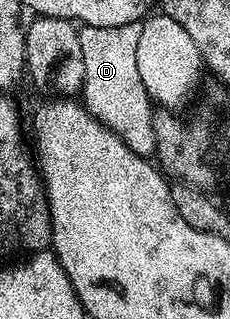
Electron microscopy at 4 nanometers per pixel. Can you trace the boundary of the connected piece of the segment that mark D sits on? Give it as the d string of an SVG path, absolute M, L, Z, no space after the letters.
M142 22L123 27L100 28L83 25L78 31L80 52L84 52L84 84L81 101L98 122L103 122L132 152L149 159L155 153L158 141L154 131L155 107L140 80L136 68L136 44L140 40Z

